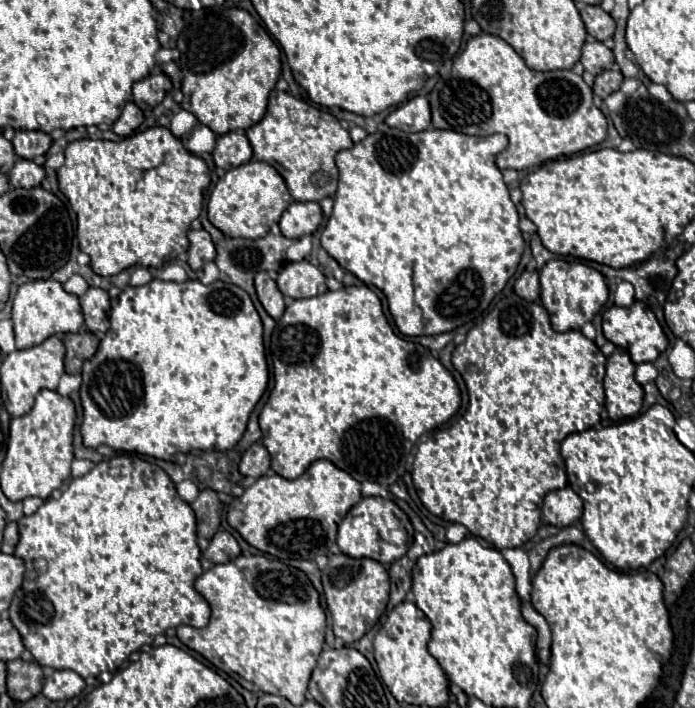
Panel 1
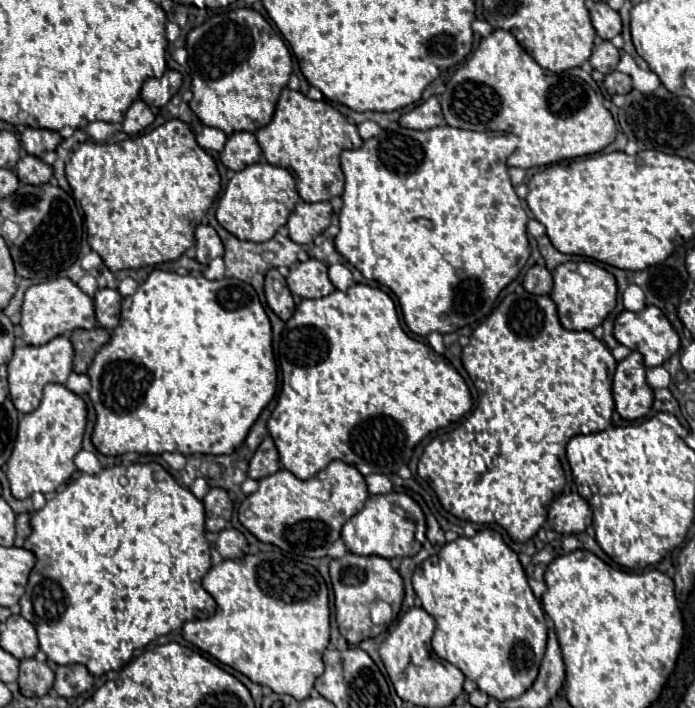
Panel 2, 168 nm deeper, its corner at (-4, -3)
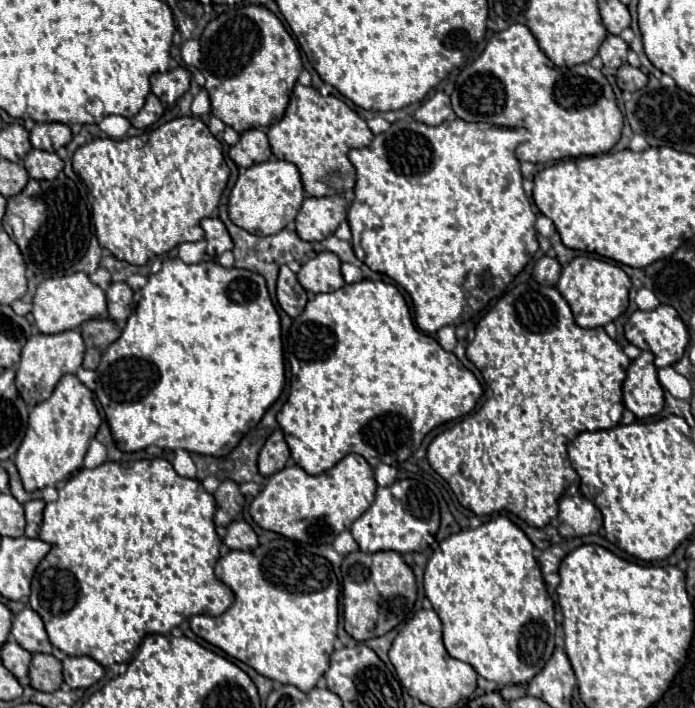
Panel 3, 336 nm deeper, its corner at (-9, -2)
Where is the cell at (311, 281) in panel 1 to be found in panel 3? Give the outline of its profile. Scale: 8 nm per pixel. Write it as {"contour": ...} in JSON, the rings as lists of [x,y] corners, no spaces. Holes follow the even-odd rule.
{"contour":[[[323,251],[301,265],[297,279],[303,285],[303,289],[311,291],[311,293],[337,291],[345,285],[339,267],[341,267],[339,257],[335,253]]]}

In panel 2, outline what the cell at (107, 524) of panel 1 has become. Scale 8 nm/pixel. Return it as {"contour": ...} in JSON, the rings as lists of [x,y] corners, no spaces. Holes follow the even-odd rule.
{"contour":[[[158,462],[148,464],[130,464],[130,466],[110,466],[100,470],[98,474],[78,474],[70,484],[60,488],[42,510],[32,514],[32,534],[26,538],[24,548],[36,554],[36,566],[30,572],[30,580],[24,596],[20,598],[22,616],[34,624],[40,640],[40,650],[48,656],[48,660],[70,666],[84,664],[90,674],[100,676],[106,674],[108,668],[114,670],[120,662],[130,662],[138,652],[142,652],[156,638],[182,628],[188,620],[204,620],[216,612],[216,600],[202,588],[202,578],[210,570],[210,544],[206,540],[204,528],[204,504],[198,500],[188,488],[180,486]]]}

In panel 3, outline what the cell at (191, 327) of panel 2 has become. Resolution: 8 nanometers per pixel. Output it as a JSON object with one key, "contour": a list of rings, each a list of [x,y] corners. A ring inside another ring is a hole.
{"contour":[[[165,259],[163,267],[159,273],[151,275],[147,285],[135,293],[135,311],[127,319],[127,325],[121,333],[121,337],[111,343],[97,367],[97,389],[95,395],[107,415],[107,423],[111,429],[111,437],[117,445],[119,451],[141,451],[149,445],[157,445],[163,449],[185,449],[189,453],[201,453],[201,455],[211,455],[211,457],[225,457],[231,453],[243,435],[253,429],[265,411],[277,401],[277,397],[283,391],[285,385],[285,367],[283,367],[283,345],[281,345],[281,323],[279,315],[271,303],[271,297],[267,293],[263,277],[259,273],[251,273],[247,269],[223,269],[215,261],[207,263],[197,263],[197,265],[187,265],[181,259]]]}

